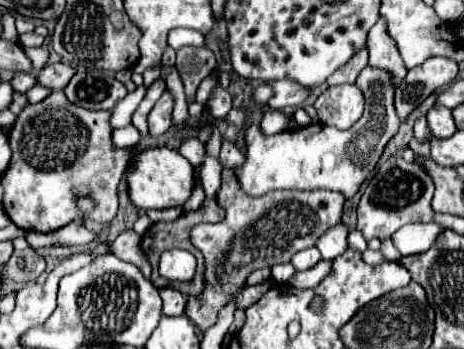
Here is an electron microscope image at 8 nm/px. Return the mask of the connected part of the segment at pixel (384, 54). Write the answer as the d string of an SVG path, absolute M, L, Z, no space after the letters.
M382 18L368 32L366 48L370 52L370 66L388 72L392 76L392 86L398 88L400 82L406 76L406 66L404 66L404 62L402 62L396 46L392 46L392 40L386 34L386 26L384 26Z

